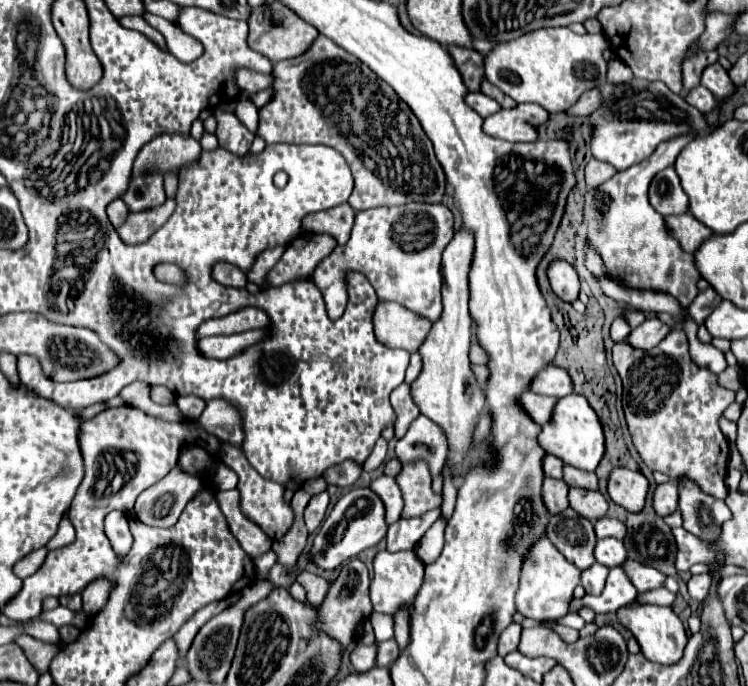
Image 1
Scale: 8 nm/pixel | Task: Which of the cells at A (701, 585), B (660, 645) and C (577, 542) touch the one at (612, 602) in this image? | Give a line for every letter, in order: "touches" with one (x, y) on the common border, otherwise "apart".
A: apart
B: touches (623, 604)
C: apart

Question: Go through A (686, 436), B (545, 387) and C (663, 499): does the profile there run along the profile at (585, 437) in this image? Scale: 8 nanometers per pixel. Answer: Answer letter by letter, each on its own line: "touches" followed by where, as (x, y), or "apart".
A: apart
B: touches (567, 395)
C: apart

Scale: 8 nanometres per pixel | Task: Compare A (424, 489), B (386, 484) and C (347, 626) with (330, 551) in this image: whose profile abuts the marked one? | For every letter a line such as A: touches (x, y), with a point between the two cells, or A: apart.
A: apart
B: touches (382, 501)
C: touches (346, 562)

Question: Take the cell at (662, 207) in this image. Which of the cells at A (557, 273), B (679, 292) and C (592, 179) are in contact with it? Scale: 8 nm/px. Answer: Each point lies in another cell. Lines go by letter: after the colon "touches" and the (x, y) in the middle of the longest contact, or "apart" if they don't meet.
A: apart
B: touches (648, 192)
C: apart

